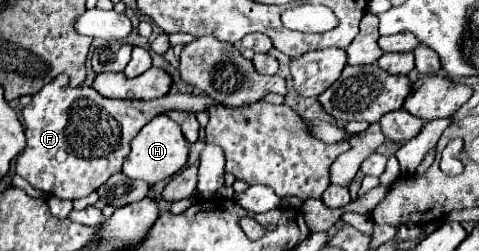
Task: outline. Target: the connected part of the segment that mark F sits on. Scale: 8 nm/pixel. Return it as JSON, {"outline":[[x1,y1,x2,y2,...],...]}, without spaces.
{"outline":[[57,76,33,96,29,106,23,108,27,146,17,158,17,174,25,178,33,188,43,190,45,194,53,194,63,200,89,196,103,182,107,182,109,176,121,170,121,164,129,152,129,142,151,118,171,108,199,112,199,110,207,110,211,104,213,100,203,94,167,94,155,100,109,100,97,94,93,88,85,88,85,86,71,88,67,76]]}

